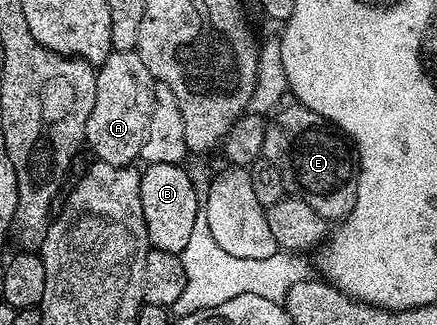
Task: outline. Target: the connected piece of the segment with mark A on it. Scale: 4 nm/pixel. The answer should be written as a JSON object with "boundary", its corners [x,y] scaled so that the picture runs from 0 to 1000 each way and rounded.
{"boundary":[[[254,157],[249,178],[227,200],[220,311],[201,357],[197,443],[215,455],[217,483],[231,502],[281,517],[323,483],[339,375],[348,375],[355,268],[352,234],[339,203],[320,191],[314,157]]]}

